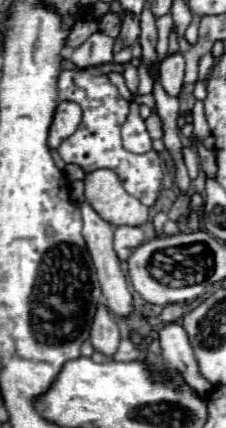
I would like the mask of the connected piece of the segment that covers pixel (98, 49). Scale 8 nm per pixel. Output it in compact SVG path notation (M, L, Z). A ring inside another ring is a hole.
M94 32L80 48L76 48L72 52L70 60L78 68L106 64L106 62L112 60L112 44L114 44L114 38L110 38L110 36L102 34L102 32Z

